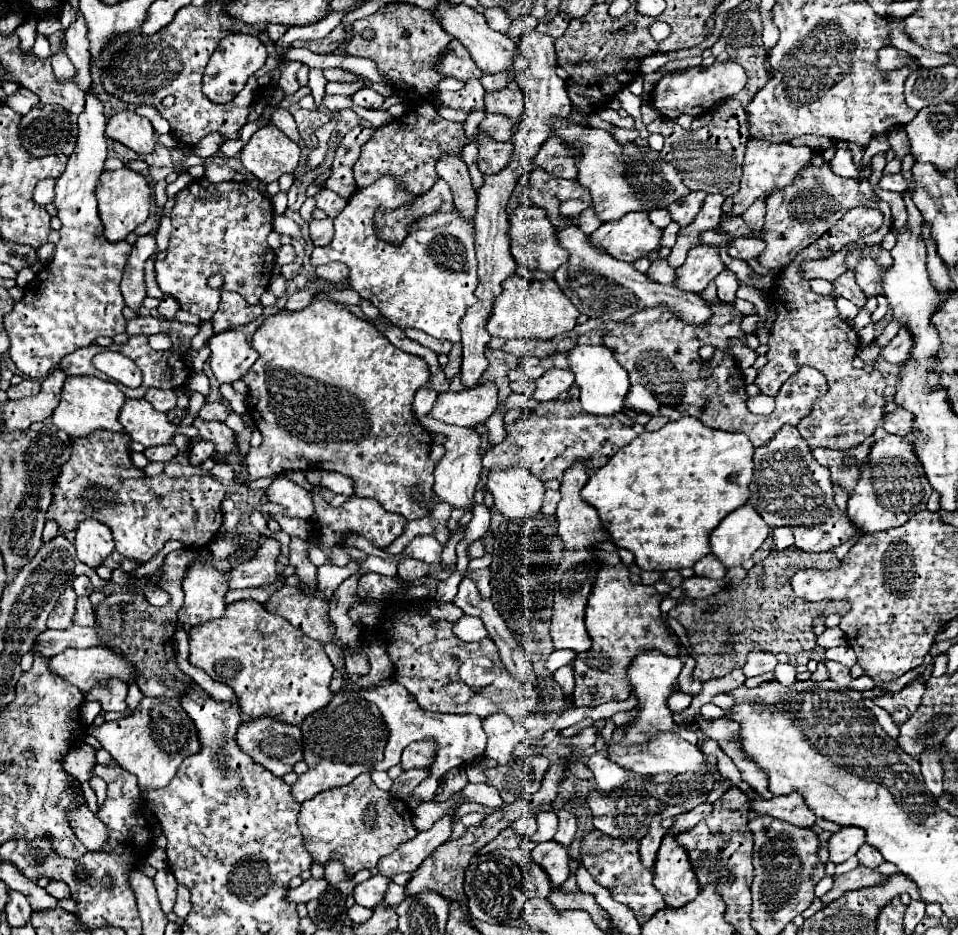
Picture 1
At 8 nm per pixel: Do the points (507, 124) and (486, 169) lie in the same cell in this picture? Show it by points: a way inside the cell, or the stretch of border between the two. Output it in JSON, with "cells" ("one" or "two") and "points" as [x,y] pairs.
{"cells":"two","points":[[479,129],[482,129],[484,132],[487,132],[487,135],[490,135],[493,139],[495,139],[495,141],[510,141]]}

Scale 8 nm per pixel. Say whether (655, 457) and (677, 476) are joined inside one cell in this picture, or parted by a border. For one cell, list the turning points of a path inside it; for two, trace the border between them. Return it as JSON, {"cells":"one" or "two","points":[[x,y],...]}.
{"cells":"one","points":[[654,458]]}

